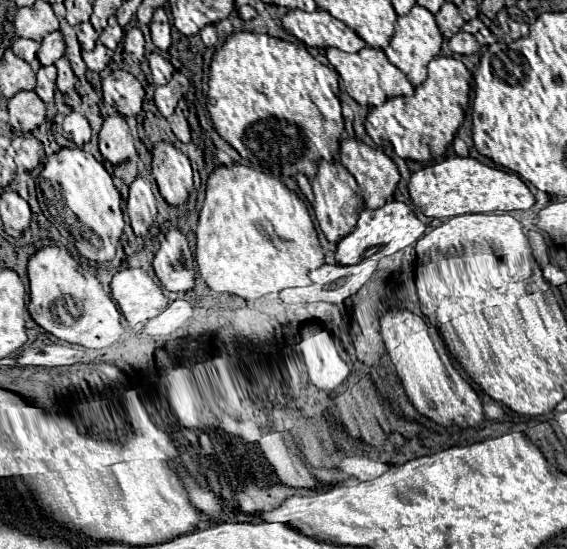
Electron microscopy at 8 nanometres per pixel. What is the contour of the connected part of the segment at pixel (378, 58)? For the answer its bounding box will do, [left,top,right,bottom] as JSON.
[327,46,413,106]

